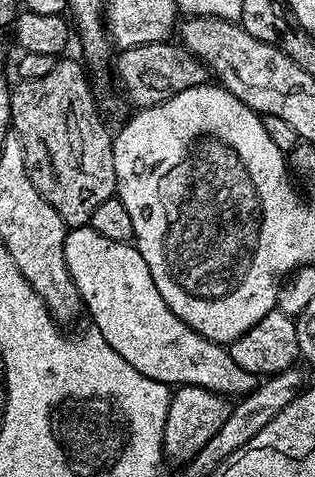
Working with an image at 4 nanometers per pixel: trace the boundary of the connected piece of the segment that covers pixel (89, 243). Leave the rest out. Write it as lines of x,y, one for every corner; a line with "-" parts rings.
88,226
69,228
65,233
63,254
67,258
67,270
81,295
84,311
93,319
92,327
111,346
111,350
115,350
119,358
131,362
131,366
135,366
139,374
147,374
147,378
160,386
190,384
203,390
218,392
226,398
246,396
257,387
258,377
243,370
243,366
239,366
239,362
231,358
226,345
217,344
191,330
191,326
187,326
187,322
180,320
167,306
167,302
163,302
163,294
159,294
147,270
147,262
143,262
143,254
139,254
132,243
111,242
111,238
103,238
103,234

